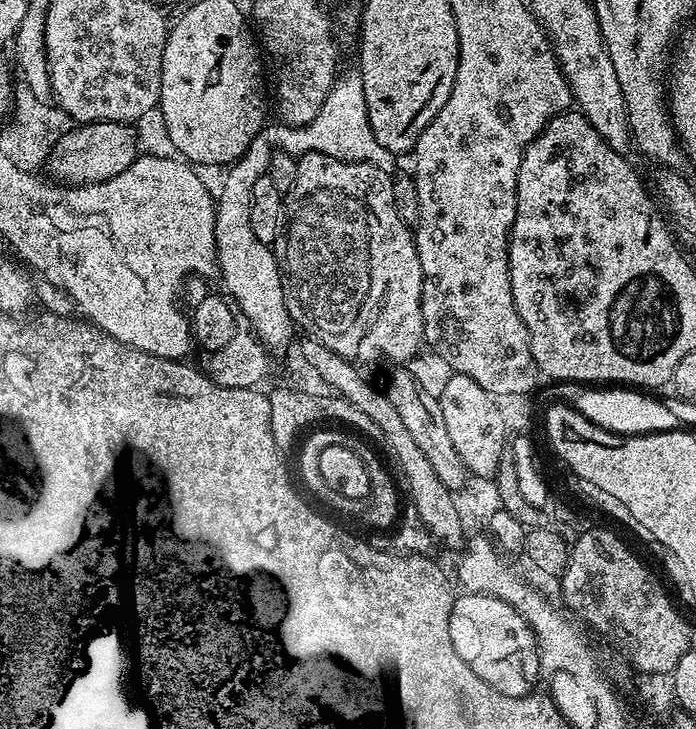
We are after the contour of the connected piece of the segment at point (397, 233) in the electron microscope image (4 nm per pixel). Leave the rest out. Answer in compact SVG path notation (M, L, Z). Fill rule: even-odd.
M307 152L297 159L294 182L288 187L282 200L282 216L286 223L283 225L282 235L274 245L274 251L282 278L282 294L286 298L286 310L290 314L293 325L297 329L305 328L311 339L320 341L330 350L344 356L345 359L359 362L361 365L372 364L375 360L388 359L393 360L391 362L393 365L400 366L411 361L421 351L419 348L422 348L424 344L424 323L422 322L422 282L424 275L422 274L422 262L418 258L413 229L404 225L404 220L400 217L400 208L401 205L394 198L392 176L389 173L369 164L346 162L317 152Z

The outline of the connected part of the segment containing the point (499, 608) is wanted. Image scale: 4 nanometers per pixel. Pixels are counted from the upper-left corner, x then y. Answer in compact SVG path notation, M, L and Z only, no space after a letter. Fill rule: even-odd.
M479 594L457 595L448 619L448 637L458 658L494 690L507 696L526 696L533 691L532 679L538 676L536 636L532 628L506 602Z

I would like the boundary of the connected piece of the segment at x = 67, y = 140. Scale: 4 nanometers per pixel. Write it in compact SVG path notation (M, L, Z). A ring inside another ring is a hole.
M100 122L72 126L68 133L54 145L46 161L47 175L53 181L75 186L77 184L97 184L122 174L126 166L136 161L136 132L133 125Z

